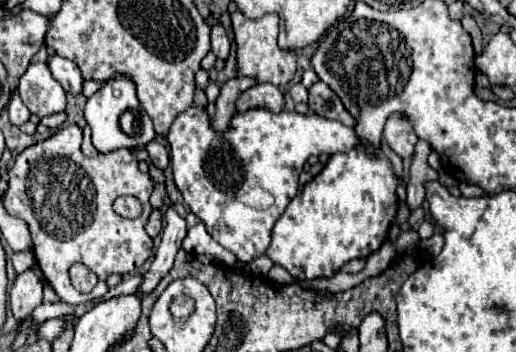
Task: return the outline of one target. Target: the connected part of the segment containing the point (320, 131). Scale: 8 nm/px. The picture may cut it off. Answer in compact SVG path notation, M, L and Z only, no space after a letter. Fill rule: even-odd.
M190 106L174 120L166 138L170 142L174 182L180 188L184 202L206 224L208 234L246 264L266 254L266 248L270 246L270 232L288 202L296 196L298 176L308 156L322 152L348 152L360 146L360 138L354 128L336 120L286 110L272 114L260 108L236 114L230 128L224 134L218 134L210 126L206 110ZM256 186L270 192L274 198L268 208L262 208L262 204L246 204L246 196ZM218 222L226 224L226 232L216 228Z

